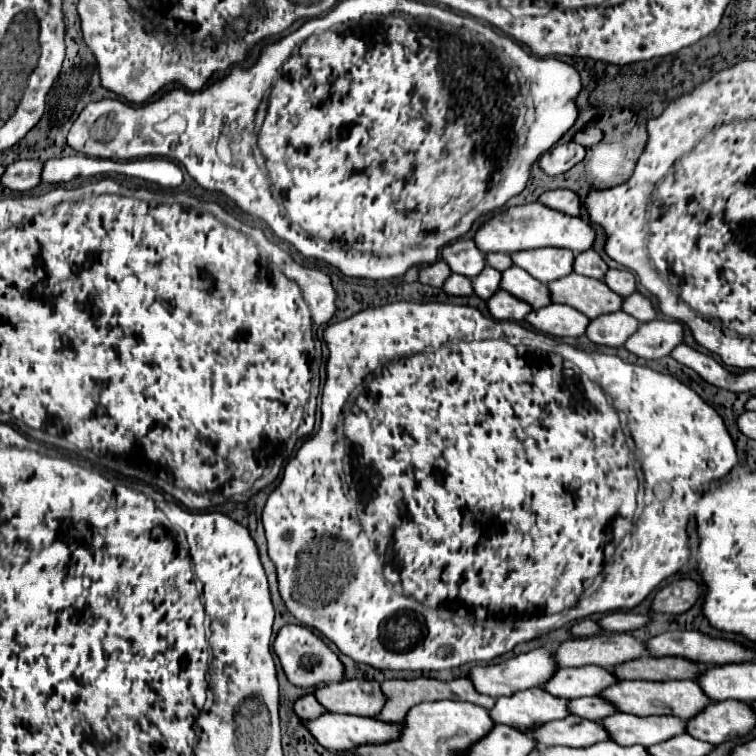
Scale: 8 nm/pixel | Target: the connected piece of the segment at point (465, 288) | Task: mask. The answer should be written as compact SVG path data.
M453 274L449 278L449 282L445 282L443 290L447 294L453 294L453 296L471 296L473 294L473 282L471 278L467 276L461 276L461 274Z

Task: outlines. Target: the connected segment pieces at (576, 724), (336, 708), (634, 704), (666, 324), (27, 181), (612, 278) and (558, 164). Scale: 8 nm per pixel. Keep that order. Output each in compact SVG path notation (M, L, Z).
M569 716L563 720L553 720L535 732L539 744L543 746L575 746L585 748L603 740L611 740L611 734L597 720L587 720L581 716Z
M343 680L325 684L315 690L315 698L325 704L329 712L357 716L377 716L387 702L381 684L375 680Z
M623 680L617 686L601 692L603 698L613 700L621 712L651 716L651 714L673 714L679 718L695 718L713 700L703 692L703 688L693 680L671 680L671 682L645 682L645 680Z
M653 320L639 326L637 334L629 338L625 348L639 358L659 360L669 356L679 344L683 344L685 328L675 320Z
M39 160L13 162L5 168L3 186L17 190L17 192L33 190L41 182L41 172L43 172L43 162Z
M609 270L605 276L605 282L611 286L611 290L615 290L621 296L631 296L633 292L637 292L635 286L635 276L629 270Z
M569 142L569 144L559 144L551 148L549 152L545 152L539 158L539 166L545 170L545 174L559 176L559 174L569 172L583 158L585 158L585 148L577 142Z

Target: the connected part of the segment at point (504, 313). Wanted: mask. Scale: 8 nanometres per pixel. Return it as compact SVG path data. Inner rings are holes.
M499 290L493 298L489 298L487 306L489 306L489 312L491 312L493 318L515 320L515 322L525 320L525 316L533 310L529 304L525 304L523 300L507 294L505 290Z

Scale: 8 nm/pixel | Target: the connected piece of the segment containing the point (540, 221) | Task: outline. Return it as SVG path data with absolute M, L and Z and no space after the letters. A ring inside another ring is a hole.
M541 202L513 206L513 208L505 210L503 214L497 214L491 220L487 220L481 226L481 230L477 230L477 234L475 234L477 248L487 246L487 248L481 248L483 254L491 254L491 252L513 254L519 250L533 250L533 248L543 248L543 246L559 246L559 248L573 250L575 254L581 254L581 252L593 248L595 238L597 238L595 228L589 222L585 222L583 218L567 216Z

